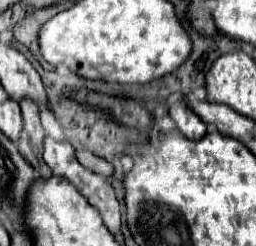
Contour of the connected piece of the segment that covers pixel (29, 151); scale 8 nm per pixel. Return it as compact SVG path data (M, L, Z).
M28 99L20 101L22 117L24 117L24 131L18 141L18 151L22 157L34 167L36 177L48 177L48 167L42 161L44 149L44 129L40 125L40 107Z

